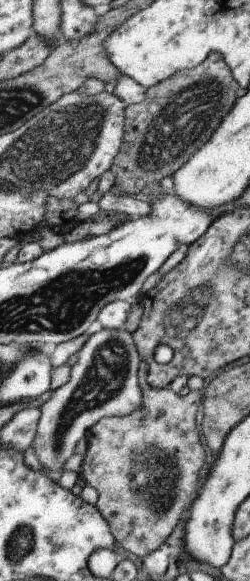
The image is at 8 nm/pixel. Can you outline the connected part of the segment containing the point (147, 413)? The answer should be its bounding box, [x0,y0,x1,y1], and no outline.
[80,362,204,556]

